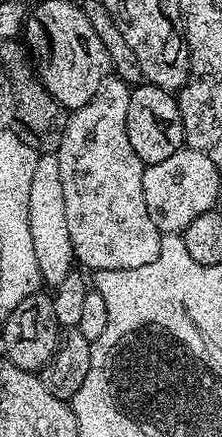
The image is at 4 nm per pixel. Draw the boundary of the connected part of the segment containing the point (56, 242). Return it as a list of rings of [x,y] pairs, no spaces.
[[[43,154],[37,159],[35,172],[31,175],[31,192],[27,196],[27,220],[31,224],[31,244],[35,248],[35,260],[39,260],[42,283],[56,288],[63,284],[75,264],[71,232],[67,232],[67,204],[63,204],[63,180],[59,176],[56,154]]]

